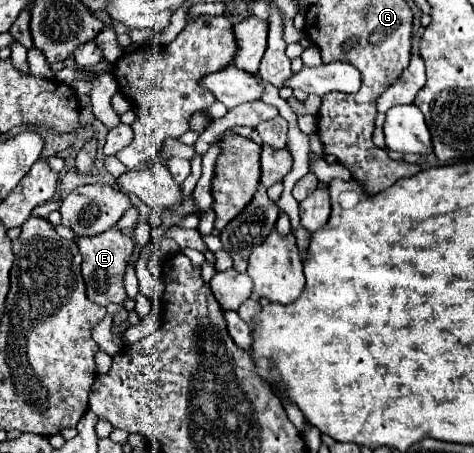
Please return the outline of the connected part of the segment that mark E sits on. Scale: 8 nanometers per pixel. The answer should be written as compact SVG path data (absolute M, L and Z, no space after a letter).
M109 229L101 235L95 235L95 237L79 237L77 247L83 255L81 269L83 269L83 281L87 285L89 301L93 301L101 307L107 307L109 303L125 303L127 293L123 287L123 277L125 277L129 257L133 255L135 243L127 235L123 235L121 231Z

